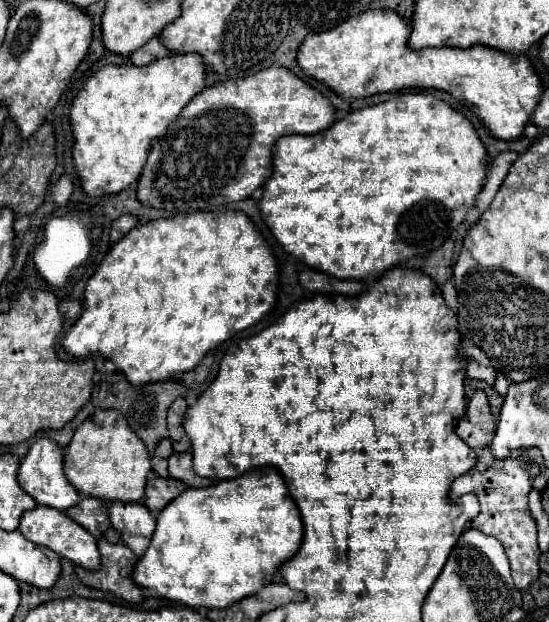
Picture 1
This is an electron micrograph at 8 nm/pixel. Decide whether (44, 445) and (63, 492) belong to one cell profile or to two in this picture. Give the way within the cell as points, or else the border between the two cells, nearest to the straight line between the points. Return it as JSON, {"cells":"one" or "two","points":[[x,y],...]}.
{"cells":"one","points":[[53,469]]}

